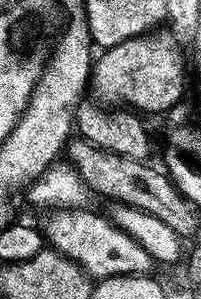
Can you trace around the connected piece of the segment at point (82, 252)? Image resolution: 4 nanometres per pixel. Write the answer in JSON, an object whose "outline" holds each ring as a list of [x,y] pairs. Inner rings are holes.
{"outline":[[[58,207],[47,212],[48,220],[42,223],[42,234],[47,246],[61,251],[83,268],[93,280],[119,278],[121,275],[146,275],[156,262],[148,251],[125,231],[113,223],[107,214],[99,215],[83,207]]]}

